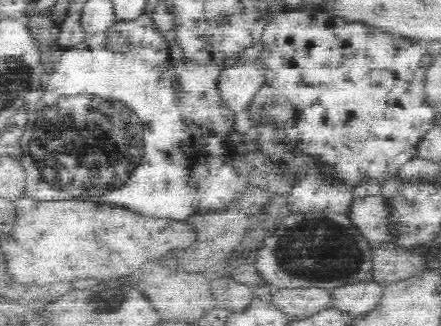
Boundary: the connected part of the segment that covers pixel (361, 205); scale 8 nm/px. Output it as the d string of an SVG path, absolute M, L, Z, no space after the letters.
M359 193L348 215L374 247L392 244L399 235L390 200L382 195L365 196Z

